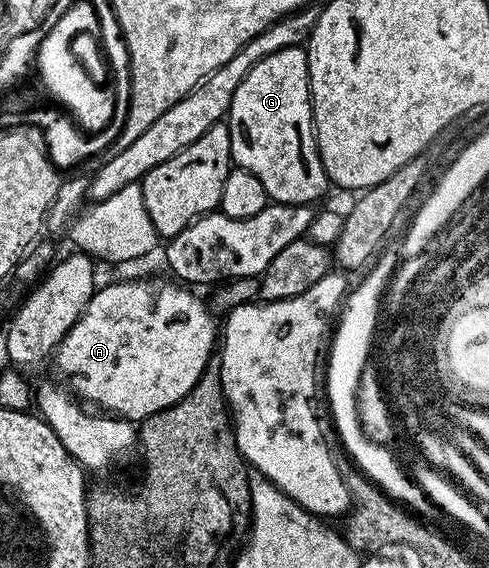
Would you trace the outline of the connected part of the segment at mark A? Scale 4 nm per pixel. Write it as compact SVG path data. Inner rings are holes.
M115 281L104 289L96 288L85 311L53 354L56 367L71 377L70 388L80 402L132 423L142 423L149 415L180 401L199 382L217 349L217 321L215 325L202 299L194 297L190 288L172 284L155 290L147 281Z

